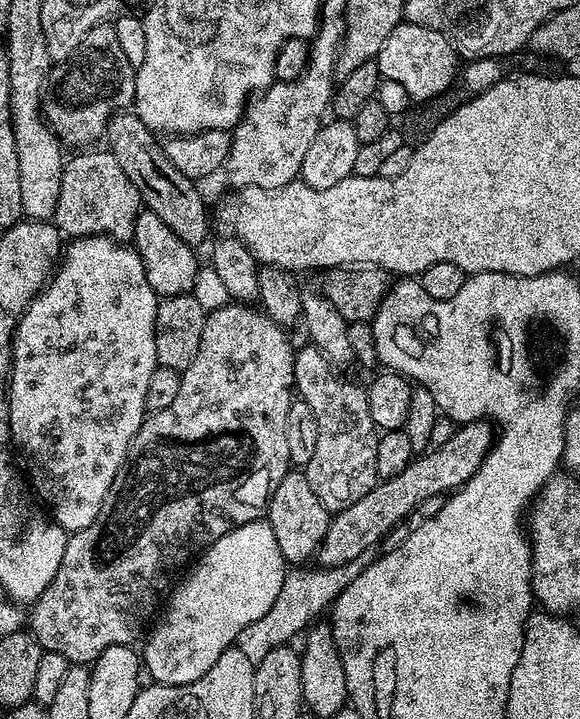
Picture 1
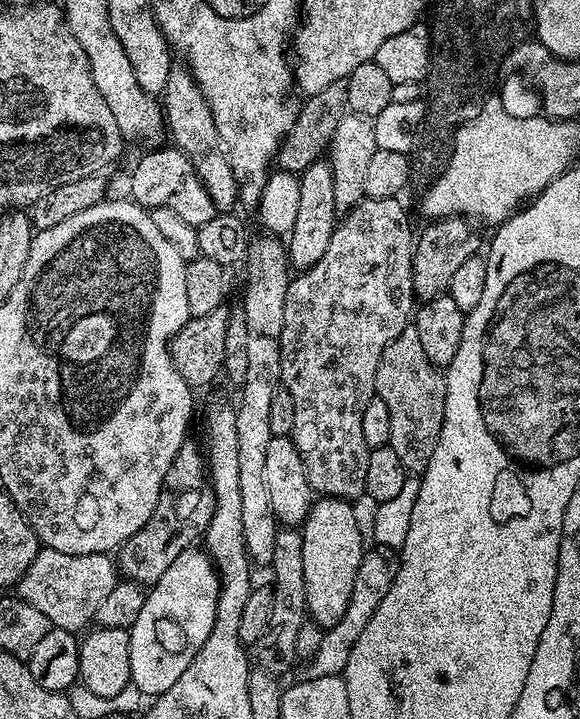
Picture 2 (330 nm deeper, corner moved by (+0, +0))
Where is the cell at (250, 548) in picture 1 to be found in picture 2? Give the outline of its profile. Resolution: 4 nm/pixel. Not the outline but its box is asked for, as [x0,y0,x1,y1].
[128,546,220,698]

